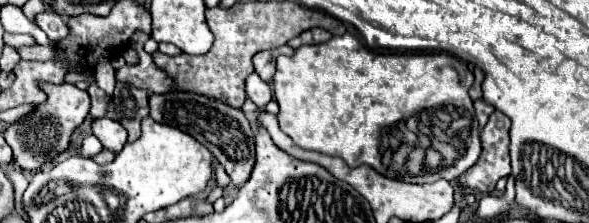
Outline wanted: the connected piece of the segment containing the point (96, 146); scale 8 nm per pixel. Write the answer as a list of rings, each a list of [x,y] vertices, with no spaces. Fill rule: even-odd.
[[[87,136],[85,140],[83,140],[83,146],[81,146],[81,154],[85,156],[85,158],[93,158],[95,154],[99,154],[103,150],[103,144],[99,142],[99,138],[97,136]]]

